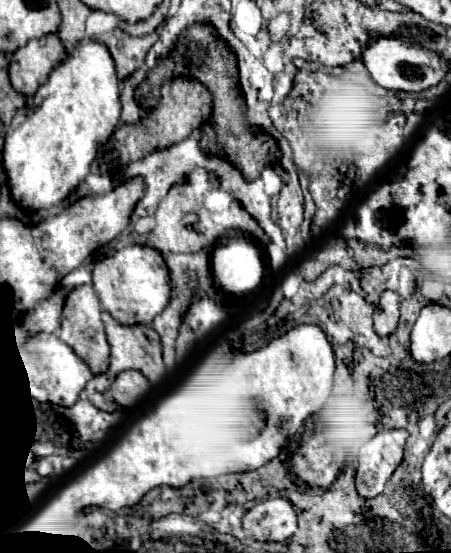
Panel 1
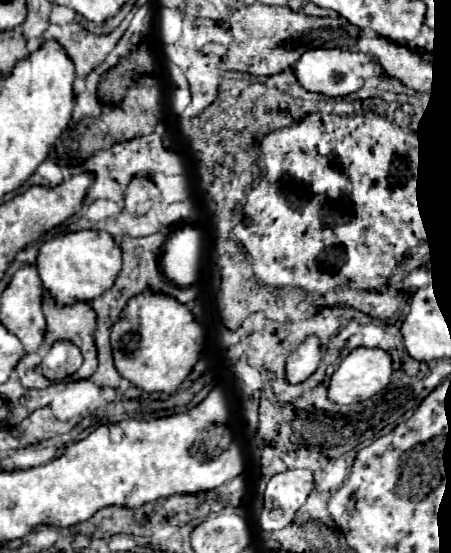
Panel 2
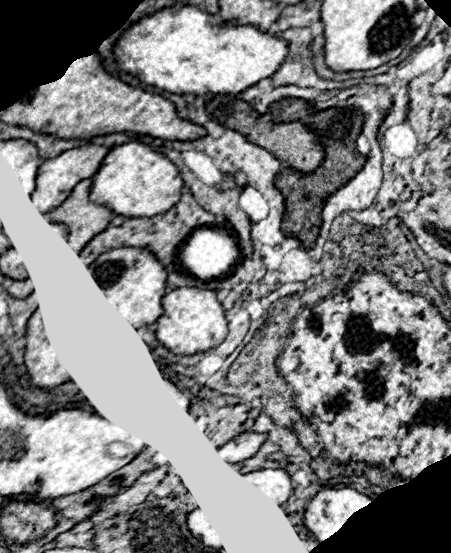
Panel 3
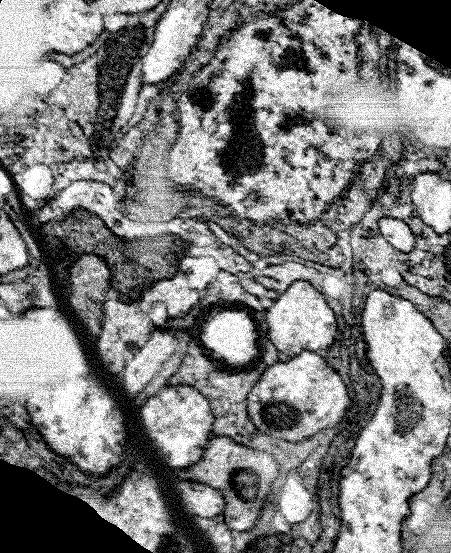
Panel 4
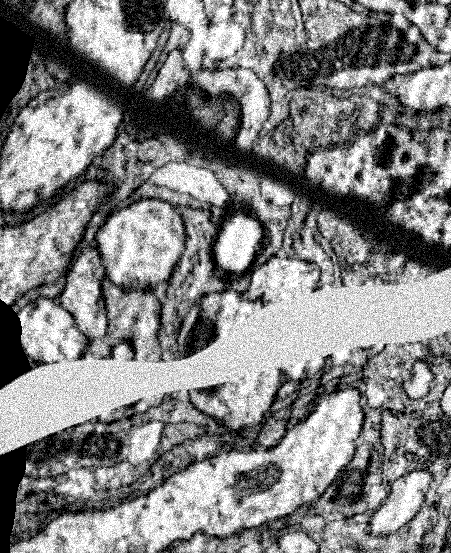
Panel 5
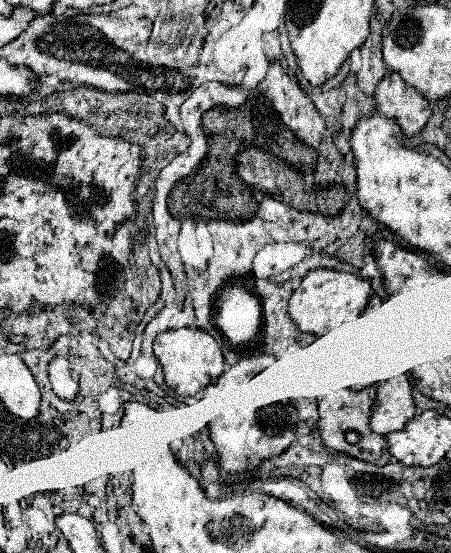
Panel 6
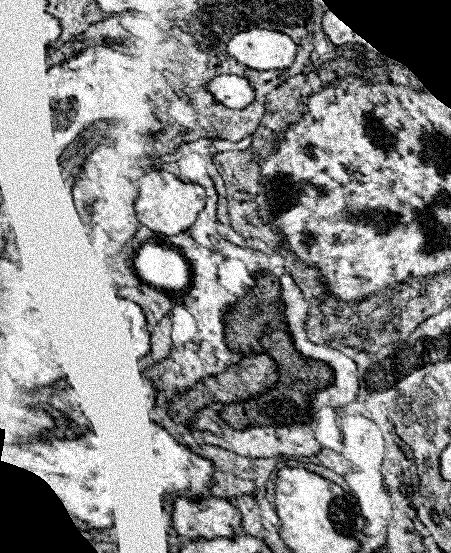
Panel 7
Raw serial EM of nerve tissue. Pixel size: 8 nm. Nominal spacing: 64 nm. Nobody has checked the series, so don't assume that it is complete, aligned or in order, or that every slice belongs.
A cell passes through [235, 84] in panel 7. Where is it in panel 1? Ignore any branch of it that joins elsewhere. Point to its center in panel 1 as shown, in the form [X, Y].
[386, 318]

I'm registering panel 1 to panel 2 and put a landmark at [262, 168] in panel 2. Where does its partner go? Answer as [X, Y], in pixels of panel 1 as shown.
[350, 168]

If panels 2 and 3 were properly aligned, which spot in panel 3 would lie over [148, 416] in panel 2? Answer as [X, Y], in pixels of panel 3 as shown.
[9, 379]

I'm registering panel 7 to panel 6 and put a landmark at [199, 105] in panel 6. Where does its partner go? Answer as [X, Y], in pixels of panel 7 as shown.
[347, 377]

